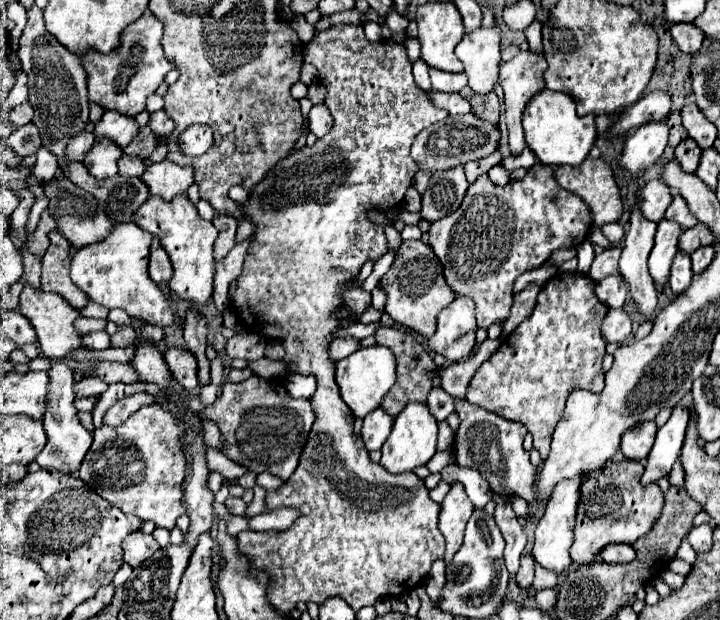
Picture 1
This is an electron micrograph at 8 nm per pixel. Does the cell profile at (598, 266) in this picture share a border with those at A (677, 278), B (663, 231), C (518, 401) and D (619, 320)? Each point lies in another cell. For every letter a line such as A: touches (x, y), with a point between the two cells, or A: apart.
A: apart
B: apart
C: touches (591, 278)
D: apart

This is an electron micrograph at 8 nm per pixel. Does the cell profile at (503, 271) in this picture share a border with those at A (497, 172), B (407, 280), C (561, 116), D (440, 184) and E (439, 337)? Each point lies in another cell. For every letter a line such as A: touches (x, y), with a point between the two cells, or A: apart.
A: touches (497, 183)
B: touches (442, 269)
C: touches (545, 163)
D: touches (456, 209)
E: touches (475, 306)

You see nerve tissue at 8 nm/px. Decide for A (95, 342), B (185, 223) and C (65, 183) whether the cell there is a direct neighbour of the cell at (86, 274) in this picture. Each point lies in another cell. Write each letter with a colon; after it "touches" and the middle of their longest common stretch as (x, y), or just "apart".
A: apart
B: touches (141, 228)
C: touches (99, 240)

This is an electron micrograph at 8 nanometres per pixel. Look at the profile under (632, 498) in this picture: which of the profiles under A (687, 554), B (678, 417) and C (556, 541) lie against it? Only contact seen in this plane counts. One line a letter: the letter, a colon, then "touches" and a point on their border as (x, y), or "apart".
A: apart
B: touches (642, 475)
C: touches (574, 524)

